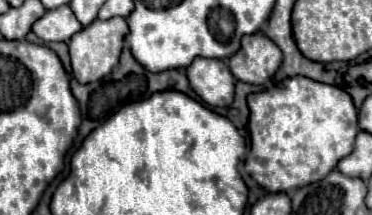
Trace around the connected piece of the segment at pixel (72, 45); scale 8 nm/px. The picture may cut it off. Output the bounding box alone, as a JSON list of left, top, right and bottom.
[69,17,129,83]

